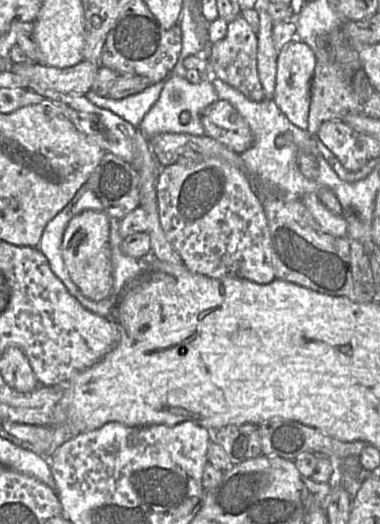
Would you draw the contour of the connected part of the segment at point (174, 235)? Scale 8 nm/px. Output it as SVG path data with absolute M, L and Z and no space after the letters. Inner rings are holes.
M214 157L202 162L174 163L161 168L156 188L161 227L189 271L214 279L236 277L257 284L268 284L276 278L267 218L244 172Z

